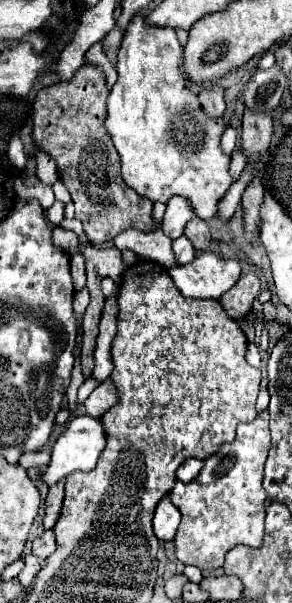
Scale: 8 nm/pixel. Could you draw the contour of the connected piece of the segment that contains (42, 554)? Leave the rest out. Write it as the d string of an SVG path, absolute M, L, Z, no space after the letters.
M44 530L34 542L32 542L32 554L44 562L54 552L54 530Z

